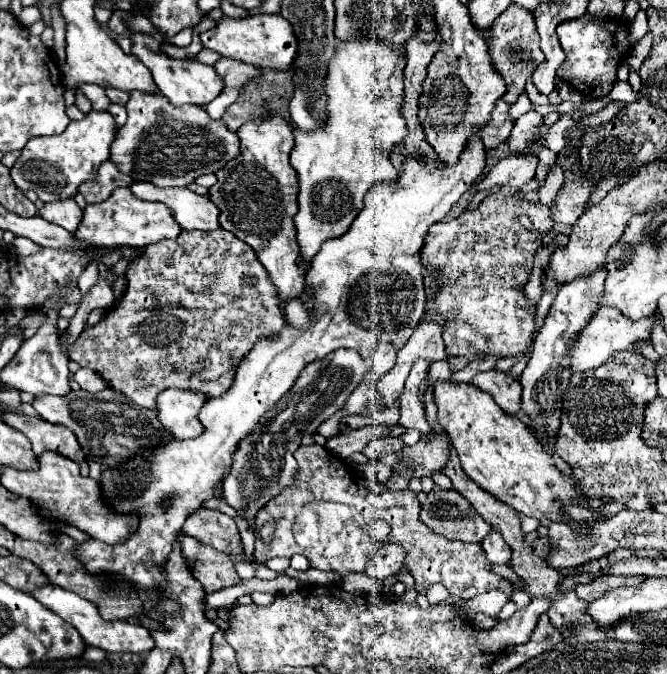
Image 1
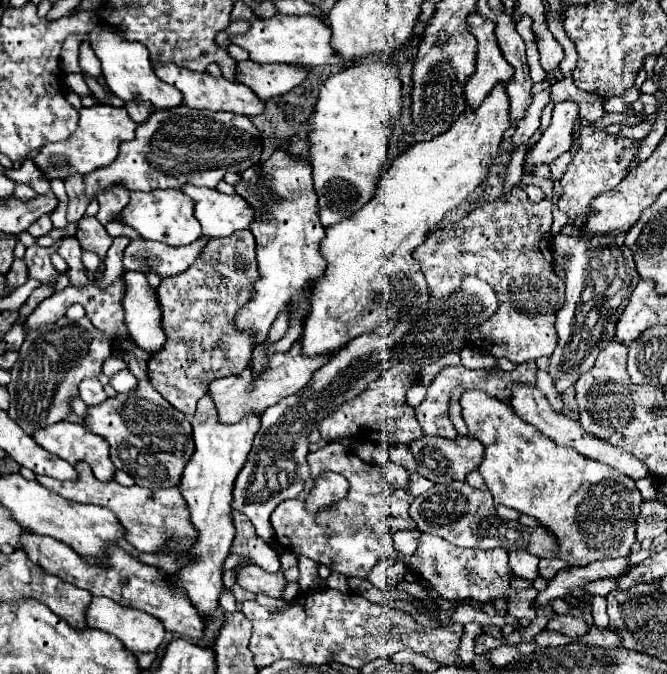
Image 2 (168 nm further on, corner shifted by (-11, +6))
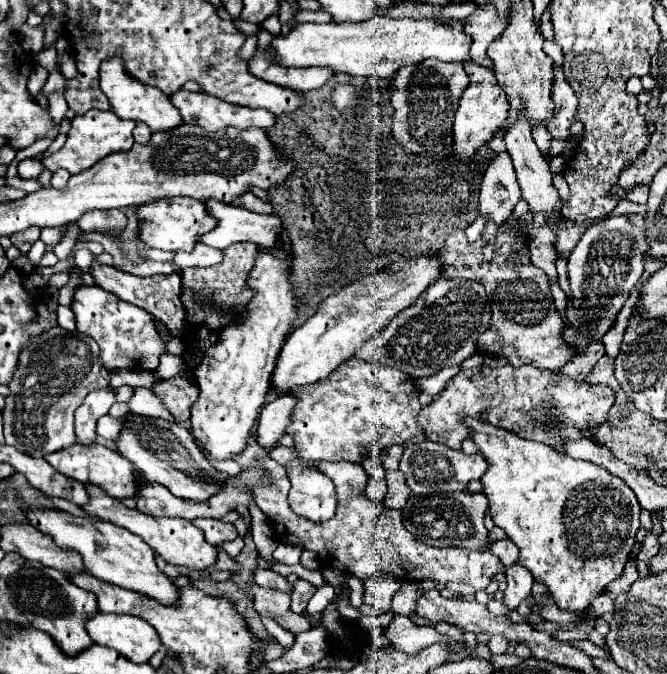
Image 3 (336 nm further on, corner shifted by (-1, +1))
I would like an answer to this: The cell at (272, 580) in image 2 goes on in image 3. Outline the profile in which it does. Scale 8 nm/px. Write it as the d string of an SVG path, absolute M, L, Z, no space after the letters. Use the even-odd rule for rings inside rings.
M257 584L249 586L247 590L253 594L255 610L261 616L273 618L279 626L283 626L285 630L289 630L293 634L301 634L301 632L311 630L309 618L291 612L291 602L289 602L287 594L281 594L281 590L265 590Z

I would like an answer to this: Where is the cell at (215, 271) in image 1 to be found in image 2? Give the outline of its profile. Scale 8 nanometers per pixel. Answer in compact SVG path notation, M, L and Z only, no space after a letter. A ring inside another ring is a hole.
M249 229L229 237L209 237L191 269L163 277L157 287L165 345L147 361L151 385L187 419L193 417L207 381L239 375L251 359L255 337L235 325L237 311L255 295L257 253Z

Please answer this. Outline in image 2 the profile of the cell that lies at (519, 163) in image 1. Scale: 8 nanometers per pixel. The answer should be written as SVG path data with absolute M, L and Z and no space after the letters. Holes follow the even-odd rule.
M563 101L555 103L553 107L553 121L541 135L541 139L527 151L523 169L533 169L535 165L541 163L551 163L557 159L561 153L571 149L571 129L575 119L579 117L579 107L577 103Z

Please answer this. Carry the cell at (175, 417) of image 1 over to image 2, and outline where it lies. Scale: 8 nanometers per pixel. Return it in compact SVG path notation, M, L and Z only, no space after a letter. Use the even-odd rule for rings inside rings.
M291 347L287 353L271 355L271 369L269 369L269 373L263 373L263 377L259 377L259 381L255 383L255 389L247 389L247 385L251 385L249 367L241 375L211 381L207 385L207 395L215 403L219 423L233 425L233 423L239 423L243 417L247 417L251 413L261 415L267 407L279 403L283 397L303 389L307 385L307 381L311 379L311 375L315 373L315 369L319 369L319 365L323 365L323 361L327 361L327 357L329 357L329 353L325 353L323 357L313 357L313 359L311 357L299 357L299 349Z

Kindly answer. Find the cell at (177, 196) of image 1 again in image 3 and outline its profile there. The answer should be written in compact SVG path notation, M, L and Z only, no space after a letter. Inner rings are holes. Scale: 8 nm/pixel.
M225 202L205 204L209 206L209 212L219 220L219 226L213 230L213 234L205 234L205 238L201 238L203 244L225 250L237 242L253 242L265 248L273 248L277 242L281 242L283 224L279 216L257 214Z

